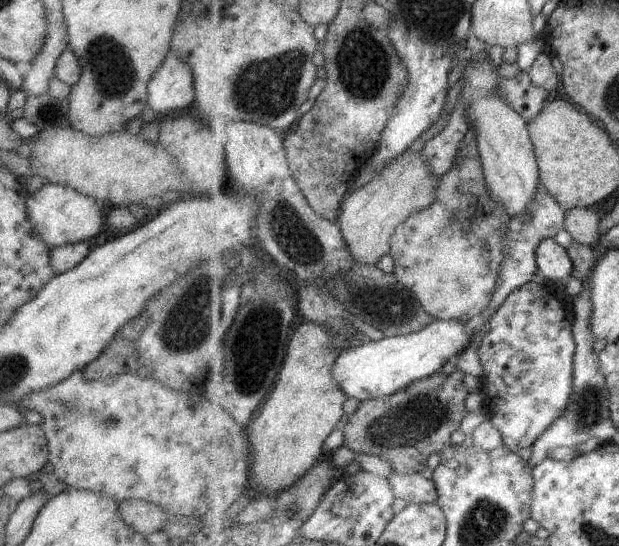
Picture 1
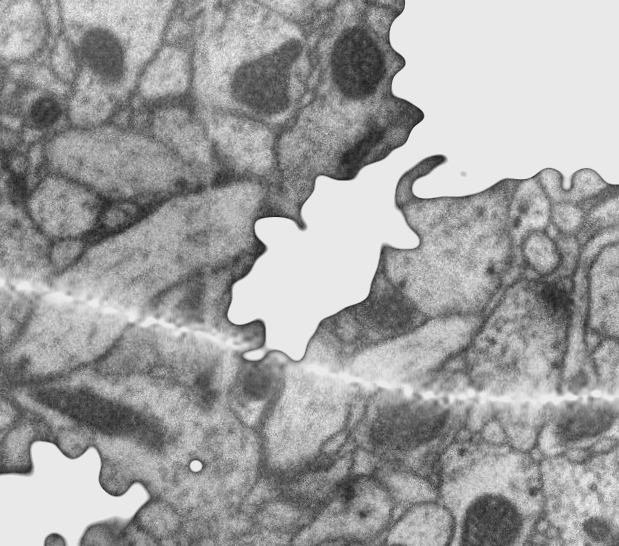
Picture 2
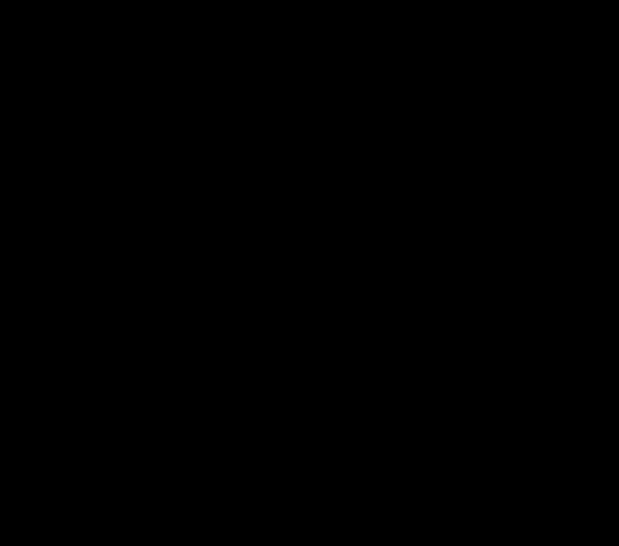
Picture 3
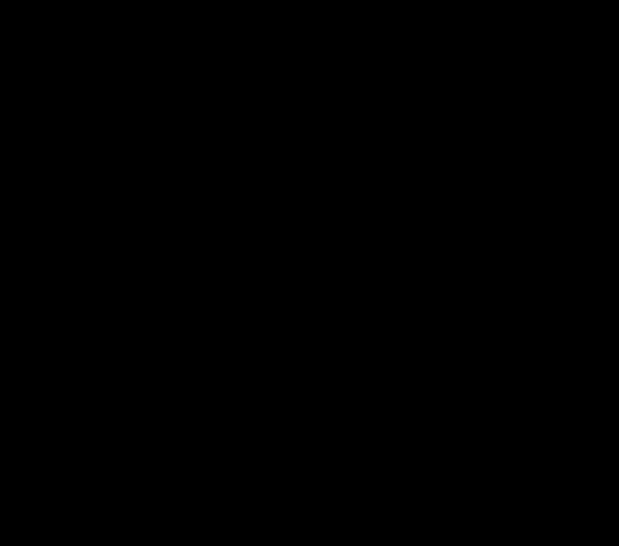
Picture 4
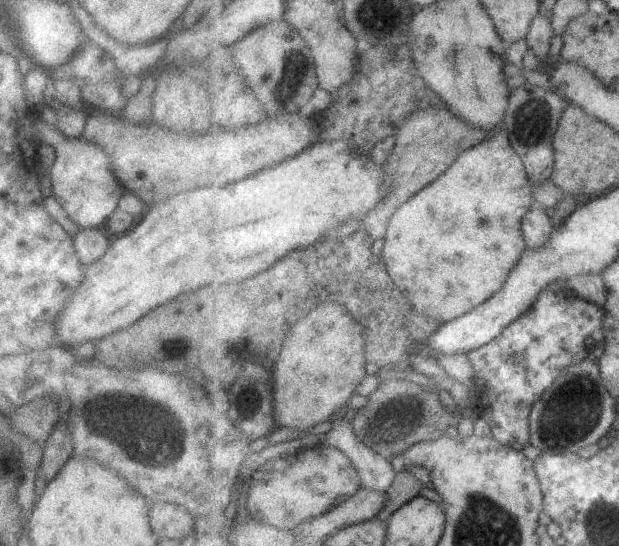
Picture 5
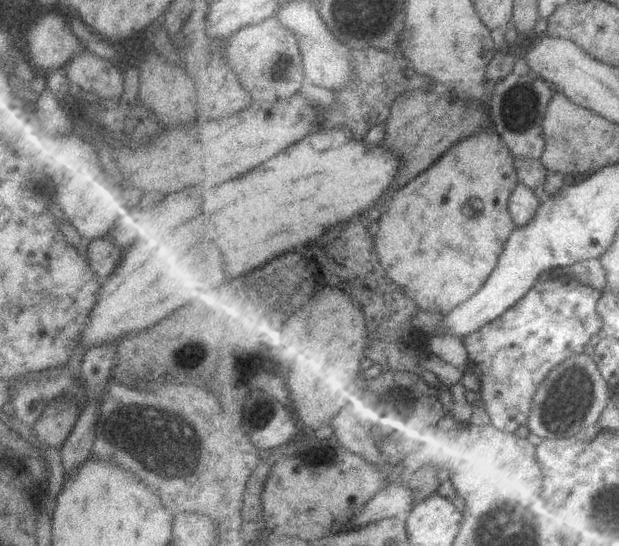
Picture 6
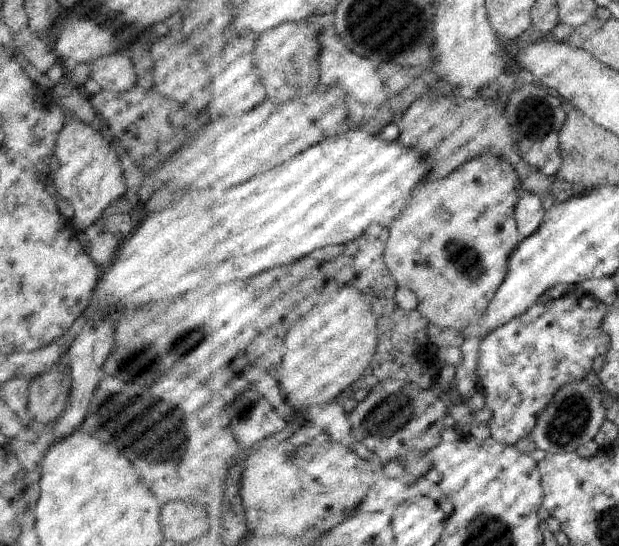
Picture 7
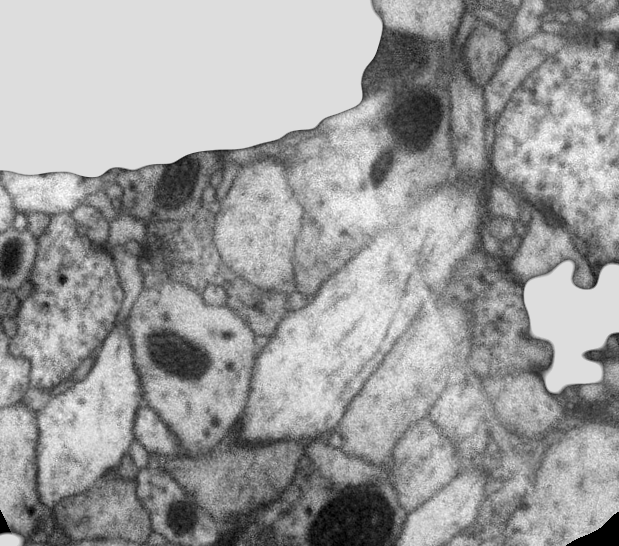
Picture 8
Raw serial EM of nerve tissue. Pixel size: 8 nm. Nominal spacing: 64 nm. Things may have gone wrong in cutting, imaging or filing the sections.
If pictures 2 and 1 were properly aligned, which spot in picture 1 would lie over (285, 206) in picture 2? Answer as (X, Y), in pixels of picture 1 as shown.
(292, 207)

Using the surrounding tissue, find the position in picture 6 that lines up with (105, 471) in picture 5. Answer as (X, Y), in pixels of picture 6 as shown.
(120, 484)

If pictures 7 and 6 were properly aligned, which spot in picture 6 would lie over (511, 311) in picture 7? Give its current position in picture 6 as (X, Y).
(505, 298)

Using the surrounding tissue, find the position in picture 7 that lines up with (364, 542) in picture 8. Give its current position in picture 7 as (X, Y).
(385, 9)

